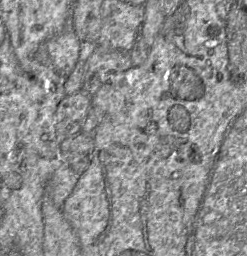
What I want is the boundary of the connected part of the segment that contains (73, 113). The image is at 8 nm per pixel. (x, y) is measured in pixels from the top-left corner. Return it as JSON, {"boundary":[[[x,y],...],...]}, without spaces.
{"boundary":[[[83,90],[61,100],[56,110],[56,132],[60,143],[81,131],[91,105],[91,96]]]}

